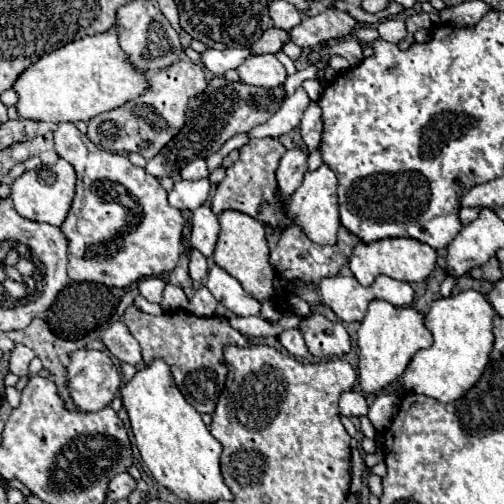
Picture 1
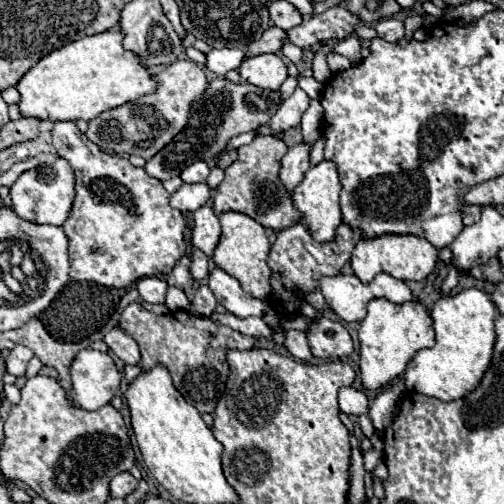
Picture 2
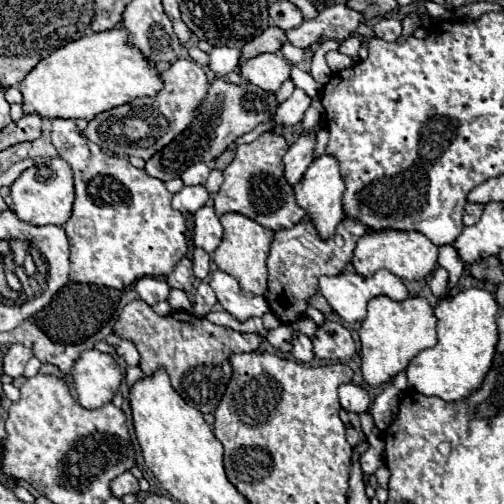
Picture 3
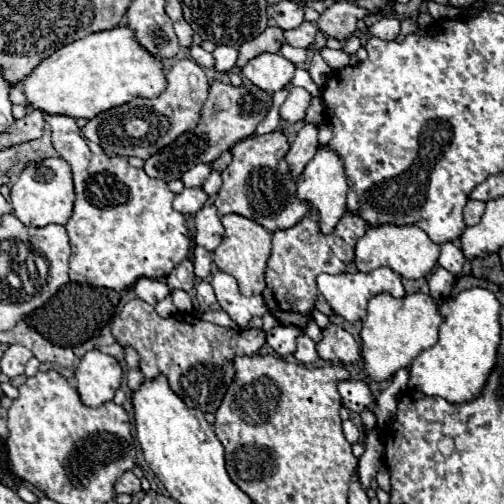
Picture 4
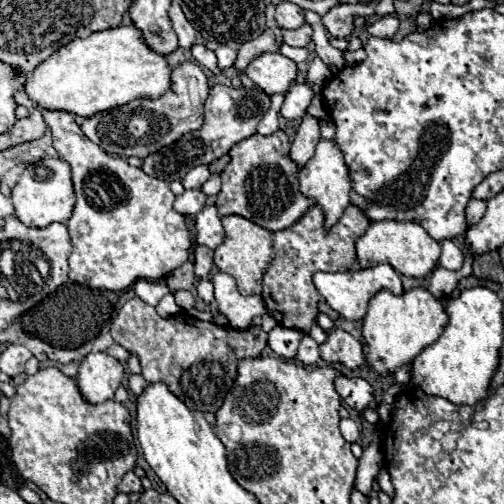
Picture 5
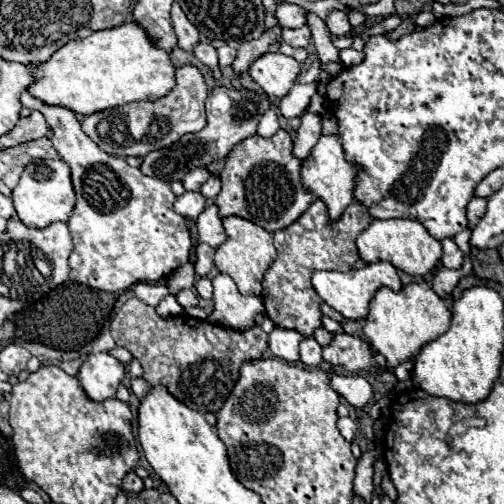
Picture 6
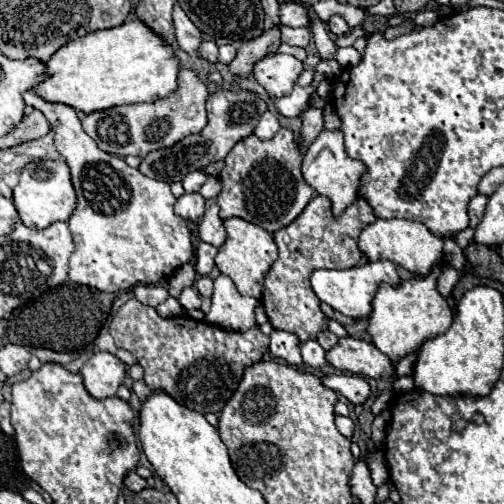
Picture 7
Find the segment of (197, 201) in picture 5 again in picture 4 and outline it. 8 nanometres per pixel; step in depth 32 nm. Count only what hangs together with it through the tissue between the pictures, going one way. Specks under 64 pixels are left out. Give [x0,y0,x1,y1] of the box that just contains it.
[174,188,208,214]

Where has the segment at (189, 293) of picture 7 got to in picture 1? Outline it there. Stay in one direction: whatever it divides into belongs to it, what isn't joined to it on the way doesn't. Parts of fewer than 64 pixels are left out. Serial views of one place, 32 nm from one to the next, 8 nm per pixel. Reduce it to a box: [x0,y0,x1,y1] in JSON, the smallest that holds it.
[160,284,188,310]

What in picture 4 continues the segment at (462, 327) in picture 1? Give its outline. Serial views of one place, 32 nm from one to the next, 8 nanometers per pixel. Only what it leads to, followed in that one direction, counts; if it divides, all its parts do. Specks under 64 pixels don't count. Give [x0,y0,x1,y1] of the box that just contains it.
[408,288,502,404]

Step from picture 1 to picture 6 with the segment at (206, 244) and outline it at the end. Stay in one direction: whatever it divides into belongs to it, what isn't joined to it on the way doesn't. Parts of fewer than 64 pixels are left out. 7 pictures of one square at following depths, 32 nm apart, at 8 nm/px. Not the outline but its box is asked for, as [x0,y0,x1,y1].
[196,204,226,248]

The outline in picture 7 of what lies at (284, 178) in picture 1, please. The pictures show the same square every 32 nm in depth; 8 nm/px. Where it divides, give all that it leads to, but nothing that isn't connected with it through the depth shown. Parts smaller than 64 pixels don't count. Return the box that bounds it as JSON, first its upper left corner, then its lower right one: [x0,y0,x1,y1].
[300,106,324,152]

